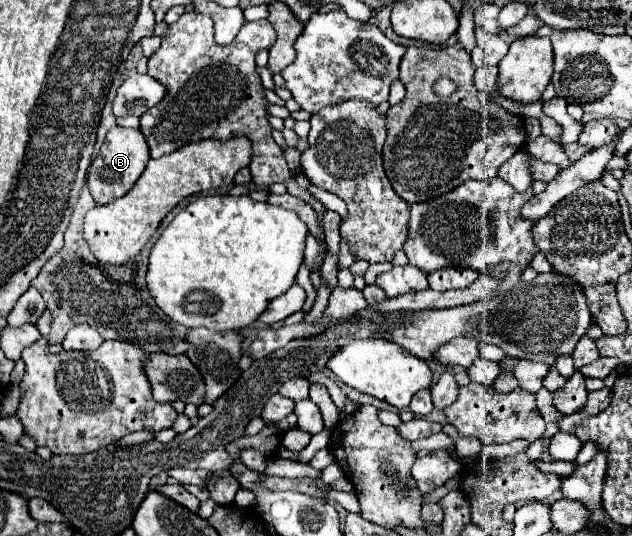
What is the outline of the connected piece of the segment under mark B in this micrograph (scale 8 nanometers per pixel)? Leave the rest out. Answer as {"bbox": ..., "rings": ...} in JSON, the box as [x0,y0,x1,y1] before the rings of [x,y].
{"bbox":[88,125,150,205],"rings":[[[120,125],[112,127],[100,147],[98,157],[92,161],[90,173],[88,173],[88,189],[94,201],[98,205],[106,205],[112,199],[126,195],[132,189],[132,185],[138,181],[142,171],[146,169],[148,161],[150,161],[150,151],[148,151],[146,137],[142,135],[140,129],[128,129]]]}

